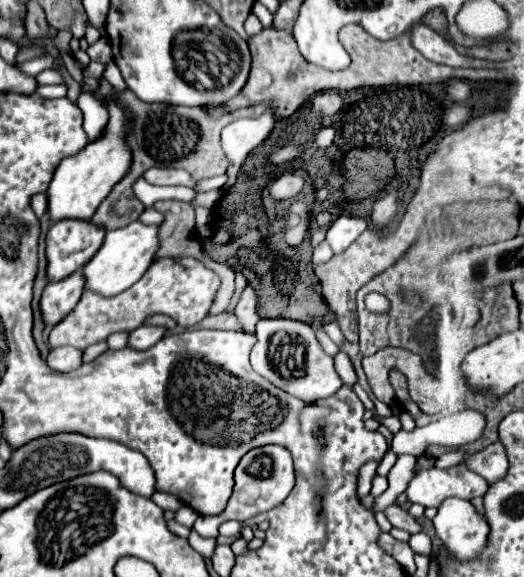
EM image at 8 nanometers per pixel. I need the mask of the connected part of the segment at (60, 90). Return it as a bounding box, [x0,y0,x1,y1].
[36,85,68,97]

